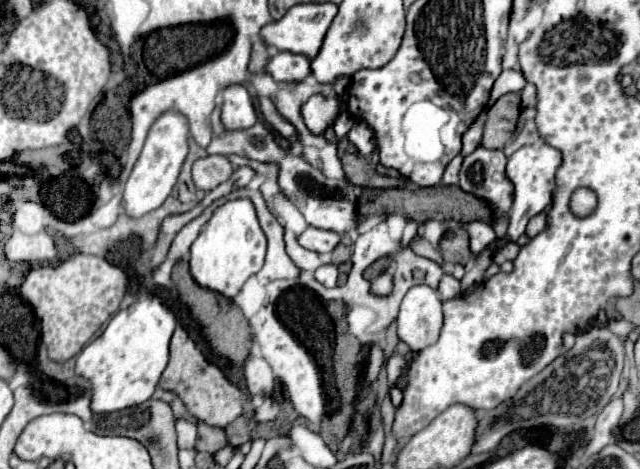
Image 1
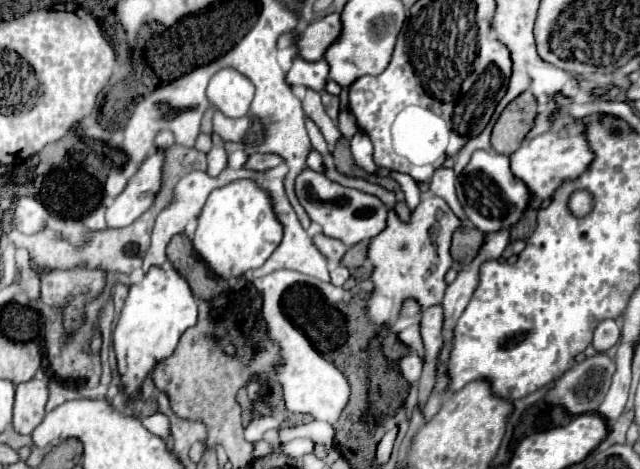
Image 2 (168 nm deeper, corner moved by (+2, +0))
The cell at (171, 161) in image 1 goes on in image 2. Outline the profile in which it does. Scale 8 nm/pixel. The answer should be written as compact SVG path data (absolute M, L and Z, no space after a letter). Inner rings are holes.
M155 150L147 156L139 170L129 178L125 190L115 198L115 202L107 208L107 226L123 228L135 222L145 210L149 210L155 202L155 196L161 188L165 164L165 150Z

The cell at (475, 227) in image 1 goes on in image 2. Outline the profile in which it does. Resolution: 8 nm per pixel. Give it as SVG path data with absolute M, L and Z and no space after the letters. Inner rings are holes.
M439 168L429 182L429 188L433 194L445 198L445 202L449 204L449 208L455 212L459 220L467 220L465 210L461 208L461 202L457 200L457 194L455 194L455 180L457 180L457 174L453 168Z

